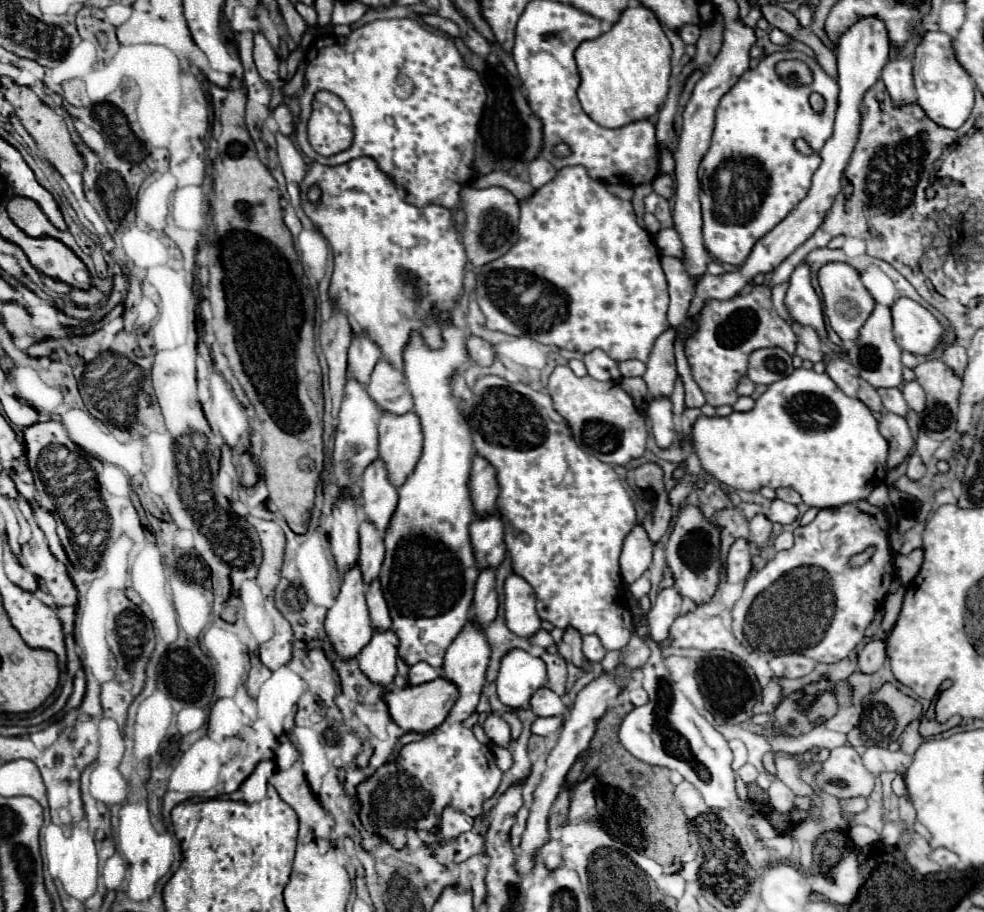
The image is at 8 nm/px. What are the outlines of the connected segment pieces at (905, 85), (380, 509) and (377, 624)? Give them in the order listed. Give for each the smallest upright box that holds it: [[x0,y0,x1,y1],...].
[[881,60,917,108],[361,458,397,532],[367,580,391,630]]

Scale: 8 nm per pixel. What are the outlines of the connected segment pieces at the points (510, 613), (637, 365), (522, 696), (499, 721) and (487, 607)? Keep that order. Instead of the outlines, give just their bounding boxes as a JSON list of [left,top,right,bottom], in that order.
[[505,574,541,638],[619,360,645,376],[497,650,547,710],[483,712,511,746],[471,568,497,624]]

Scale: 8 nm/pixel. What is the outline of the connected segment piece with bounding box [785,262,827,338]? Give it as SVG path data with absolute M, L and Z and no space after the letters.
M801 262L791 278L789 278L789 288L785 296L785 304L789 308L789 314L795 322L803 326L811 326L819 332L821 338L825 338L825 324L823 324L823 310L821 310L821 300L815 294L811 280L809 280L809 266Z

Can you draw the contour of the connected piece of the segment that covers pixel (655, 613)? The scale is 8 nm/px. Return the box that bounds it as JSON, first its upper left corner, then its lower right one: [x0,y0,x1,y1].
[647,586,691,642]

